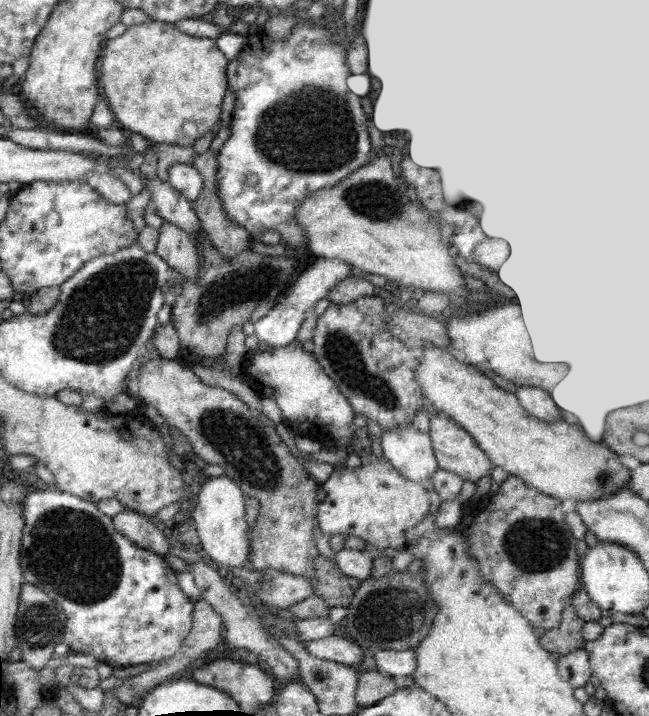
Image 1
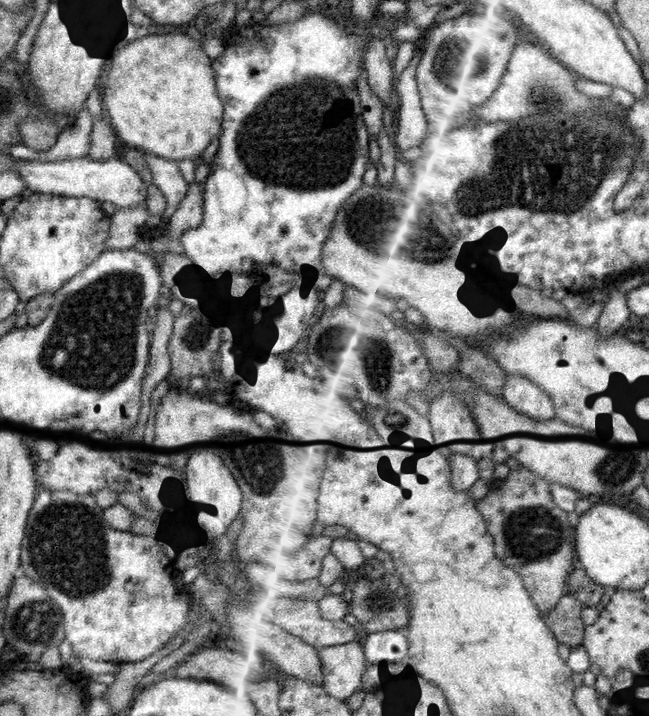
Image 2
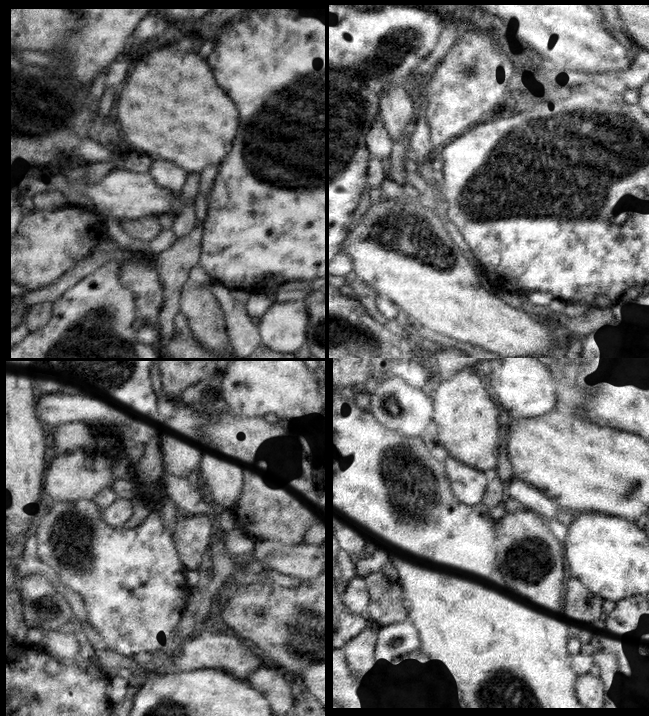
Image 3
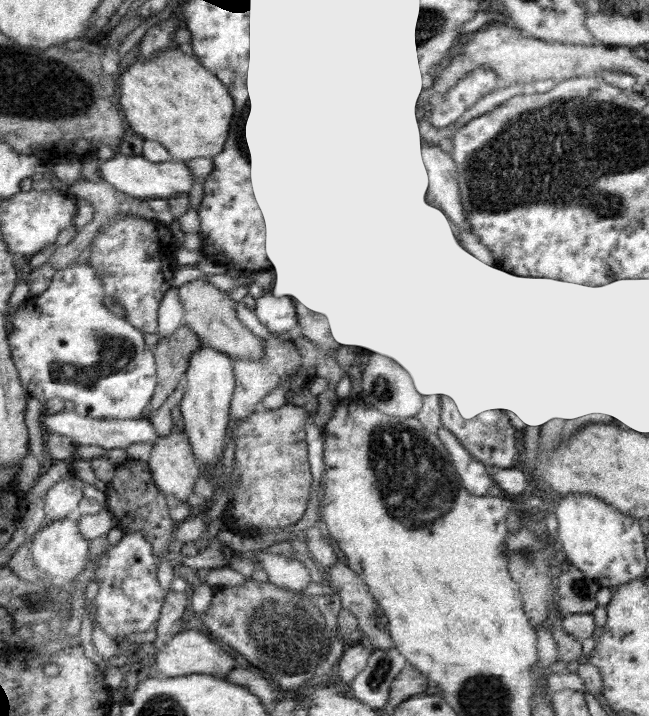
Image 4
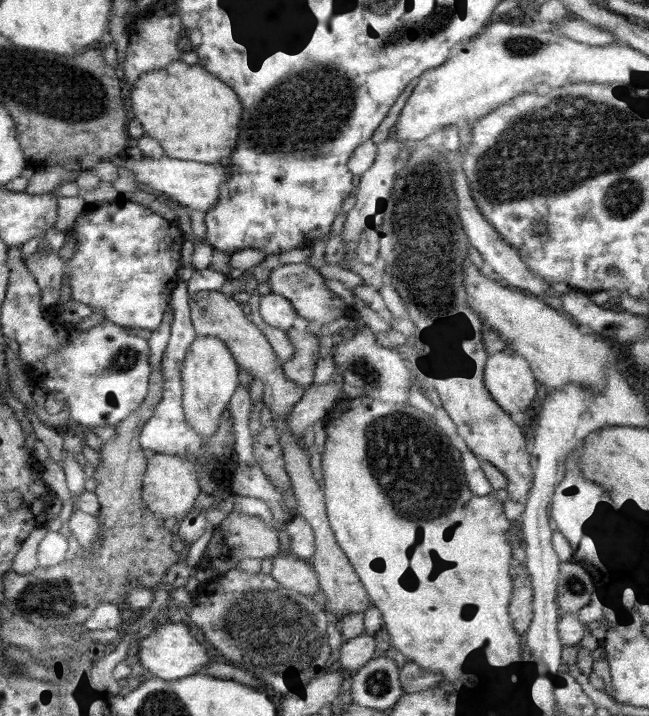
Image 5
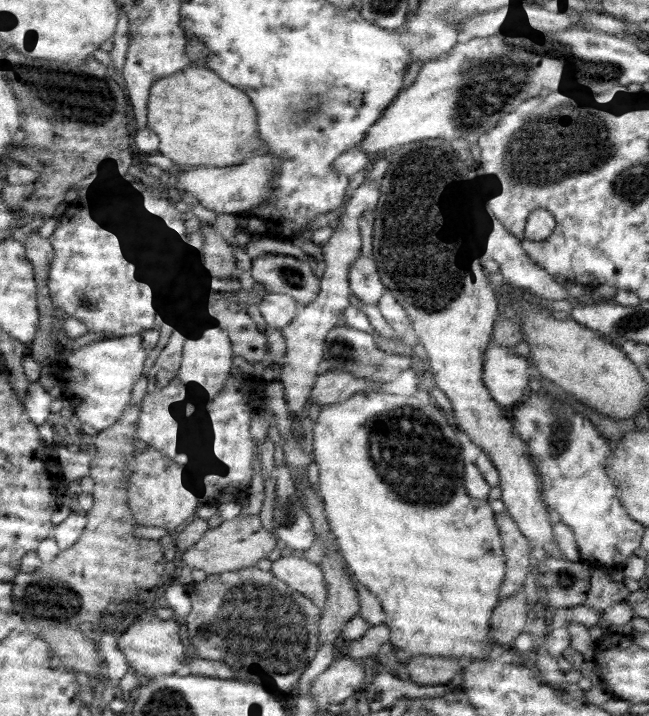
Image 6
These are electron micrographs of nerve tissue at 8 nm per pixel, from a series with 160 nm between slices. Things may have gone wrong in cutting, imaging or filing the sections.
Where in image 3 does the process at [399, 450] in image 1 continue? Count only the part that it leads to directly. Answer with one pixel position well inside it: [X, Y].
[395, 405]

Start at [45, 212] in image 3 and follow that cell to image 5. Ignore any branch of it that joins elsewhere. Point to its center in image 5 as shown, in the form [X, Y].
[20, 217]

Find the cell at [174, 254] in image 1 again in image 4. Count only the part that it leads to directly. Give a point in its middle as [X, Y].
[209, 313]

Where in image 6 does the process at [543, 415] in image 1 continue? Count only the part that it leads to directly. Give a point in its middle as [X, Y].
[506, 375]

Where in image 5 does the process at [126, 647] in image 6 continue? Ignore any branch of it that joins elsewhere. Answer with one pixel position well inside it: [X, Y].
[169, 652]

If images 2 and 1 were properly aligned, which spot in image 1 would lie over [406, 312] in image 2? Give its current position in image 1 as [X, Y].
[405, 307]

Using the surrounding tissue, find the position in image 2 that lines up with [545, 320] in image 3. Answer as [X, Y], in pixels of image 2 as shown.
[546, 312]

